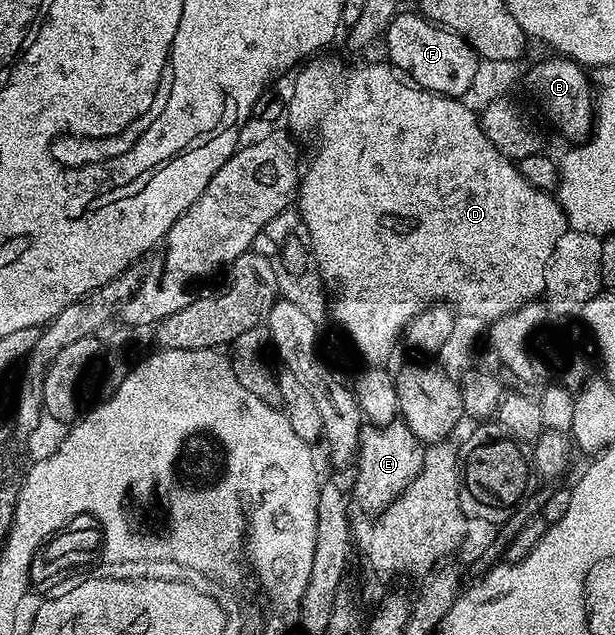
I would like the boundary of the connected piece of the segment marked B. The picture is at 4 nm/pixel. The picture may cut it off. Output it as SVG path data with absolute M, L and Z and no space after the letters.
M552 57L537 63L529 72L523 75L523 86L533 94L535 102L541 106L541 111L561 130L570 144L585 142L593 133L595 118L595 99L591 94L591 79L586 68L571 59Z

